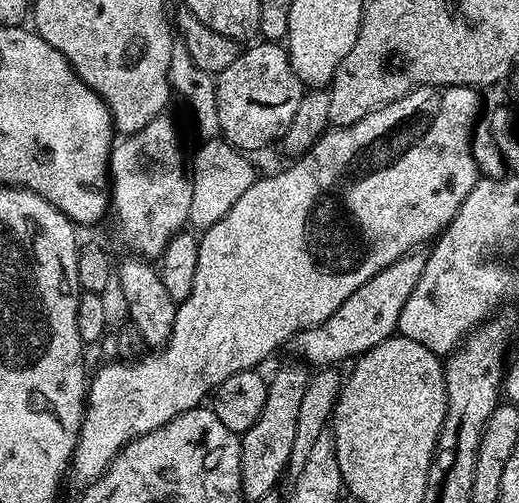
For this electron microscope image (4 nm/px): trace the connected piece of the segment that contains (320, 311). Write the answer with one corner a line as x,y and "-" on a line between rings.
419,85
398,101
387,103
375,111
371,111
354,125
333,127
325,132
315,144
300,154
286,169
273,173
270,177
258,176
253,185
244,191
236,200
235,205
217,223
204,230
199,237
199,267
195,267
195,284
191,287
191,295
180,302
175,315
173,330
169,341
160,351
149,351
135,361
114,360
114,365
105,365
97,374
92,374
87,385
87,404
85,416
81,418
81,431
77,438
77,446
71,462
72,476
77,476
81,483
96,481
105,474
106,467
117,458
118,451
136,437
147,435
151,431
161,429
171,419
178,417
183,411
191,411
202,404
201,401
210,396
223,379
231,379
244,369
257,369
260,361
265,361
284,341
292,342
298,333
321,325
337,310
339,303
347,299
367,279
371,279
379,271
383,271
391,263
395,263
405,253
414,252
421,244
432,242
451,219
459,211
463,199
475,187
479,179
477,164
471,152
471,142
478,124
477,108
481,101
477,98
478,90
468,85

